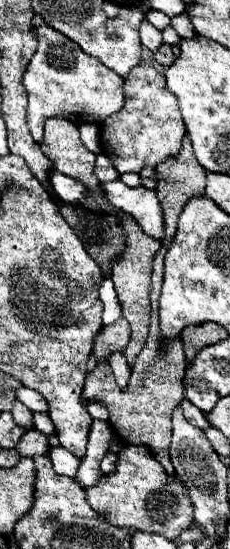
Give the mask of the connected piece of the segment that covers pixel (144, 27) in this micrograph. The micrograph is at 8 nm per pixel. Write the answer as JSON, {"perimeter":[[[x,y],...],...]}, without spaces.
{"perimeter":[[[143,21],[143,23],[141,23],[139,33],[141,33],[141,43],[143,43],[149,51],[157,51],[157,49],[163,45],[161,31],[155,29],[149,21]]]}

